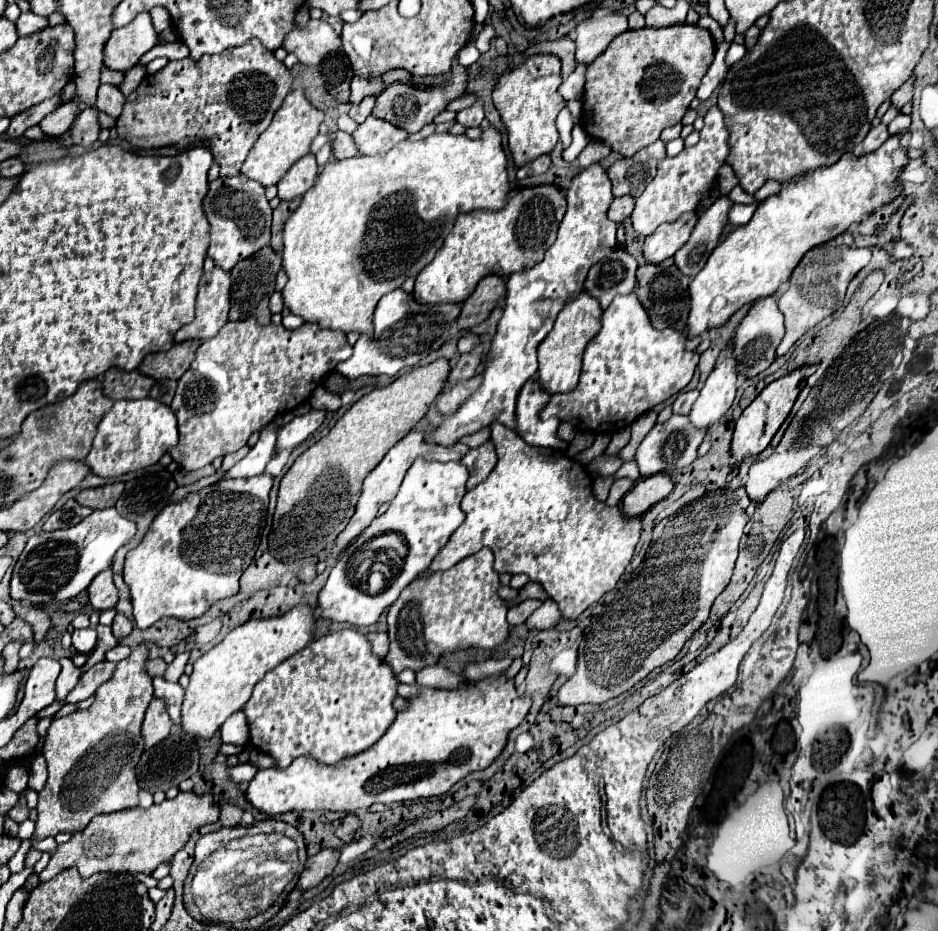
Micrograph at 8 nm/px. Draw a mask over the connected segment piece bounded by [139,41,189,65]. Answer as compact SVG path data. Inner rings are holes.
M177 41L173 45L155 45L145 57L141 57L139 63L147 65L149 61L153 61L159 55L163 55L167 59L183 59L183 57L189 57L189 51L187 51L187 45L183 45L181 41Z

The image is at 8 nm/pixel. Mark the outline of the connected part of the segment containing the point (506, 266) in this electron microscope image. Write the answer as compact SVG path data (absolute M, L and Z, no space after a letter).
M539 185L539 187L519 189L513 197L509 197L507 205L499 211L473 211L469 215L459 215L453 231L447 235L435 259L417 275L415 289L413 289L417 303L463 303L483 277L487 275L509 277L513 273L531 269L533 265L543 261L545 251L557 239L557 229L565 215L565 207L567 207L567 201L557 187Z

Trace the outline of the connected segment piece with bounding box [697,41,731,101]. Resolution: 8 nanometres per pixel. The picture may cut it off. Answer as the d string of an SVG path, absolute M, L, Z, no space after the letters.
M723 41L717 45L717 53L715 53L715 61L713 61L713 67L707 71L707 75L703 77L699 89L697 89L697 99L699 101L705 101L711 97L711 93L717 89L717 85L725 79L725 73L727 73L727 65L725 65L725 55L727 55L727 49L731 47L731 43Z

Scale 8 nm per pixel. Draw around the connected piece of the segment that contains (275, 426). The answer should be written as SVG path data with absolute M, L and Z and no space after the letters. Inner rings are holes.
M287 413L287 415L281 415L277 417L275 421L271 421L263 431L261 431L261 437L257 441L257 445L231 469L225 473L223 479L239 479L239 477L253 477L253 475L259 475L265 471L265 465L271 461L271 457L275 455L275 441L277 441L277 433L279 429L291 421L295 415L293 413Z

